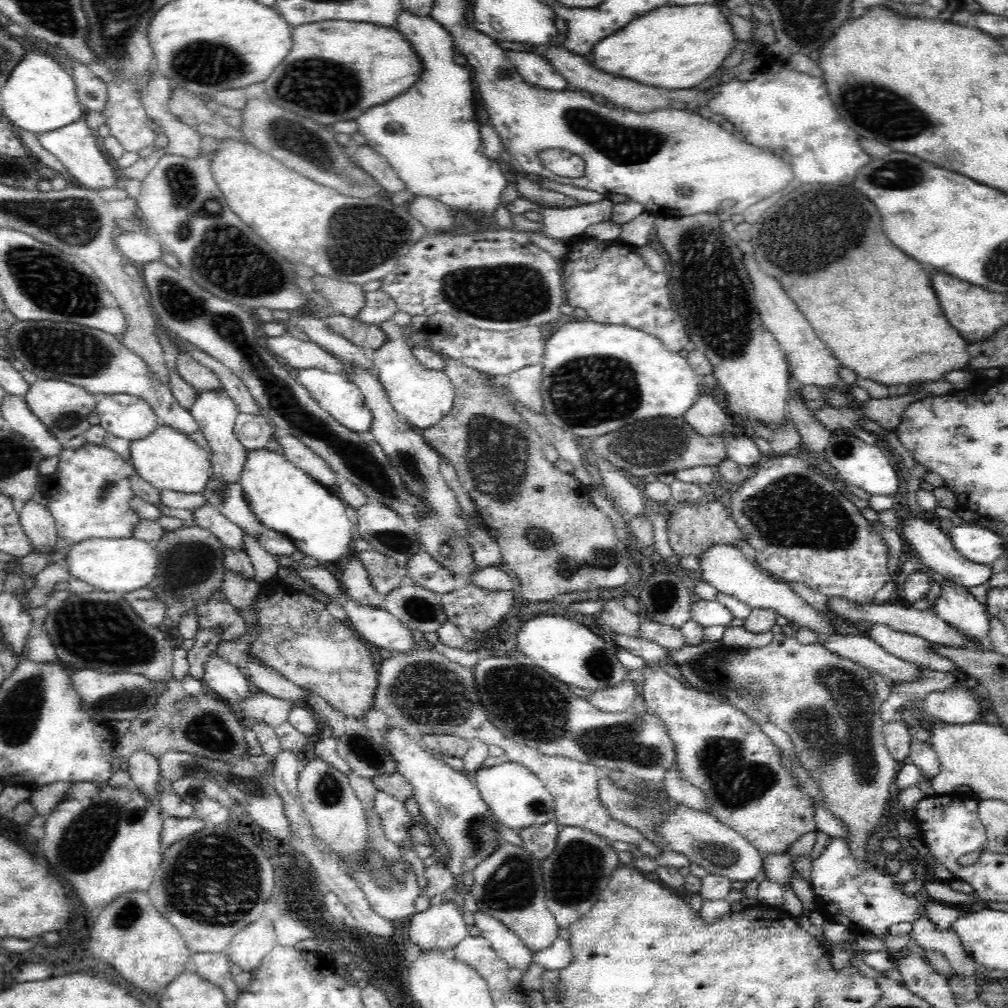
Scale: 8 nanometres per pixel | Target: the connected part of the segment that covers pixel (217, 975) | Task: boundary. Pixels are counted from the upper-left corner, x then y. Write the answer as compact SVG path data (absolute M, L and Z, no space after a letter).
M226 951L219 953L192 953L191 966L201 977L205 977L210 983L218 985L225 994L227 1002L234 1002L238 998L239 990L230 975L232 966Z

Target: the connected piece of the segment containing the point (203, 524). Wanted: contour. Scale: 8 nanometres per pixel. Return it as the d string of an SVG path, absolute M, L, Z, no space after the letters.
M207 503L192 512L192 520L196 522L196 526L213 532L226 548L232 550L240 550L241 548L246 552L242 529L220 513L218 507Z

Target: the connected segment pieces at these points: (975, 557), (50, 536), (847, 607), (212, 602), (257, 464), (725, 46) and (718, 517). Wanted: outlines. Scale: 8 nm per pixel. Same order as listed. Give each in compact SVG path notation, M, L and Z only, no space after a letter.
M974 521L953 526L948 534L954 548L976 563L988 565L998 558L1004 558L1005 546L1001 535L975 524Z
M32 500L22 504L17 509L22 528L33 541L32 552L56 553L54 546L59 543L55 531L55 520L45 505Z
M834 596L833 598L828 597L826 599L828 611L833 616L844 618L844 620L850 620L852 625L859 622L871 622L872 625L880 623L889 626L892 630L922 637L928 642L943 644L950 648L973 648L975 651L978 650L978 645L974 645L972 641L968 641L966 635L960 633L960 631L956 631L956 628L948 625L946 621L936 616L931 608L918 610L911 605L887 604L886 602L882 604L873 602L870 604L859 604L846 598L838 598L837 596Z
M218 588L212 593L205 603L198 605L195 608L195 612L198 620L198 629L202 627L212 628L221 636L222 642L233 642L233 640L239 639L245 633L243 618L237 614L236 609L227 601L222 588Z
M265 448L247 451L241 484L250 511L258 517L262 526L290 537L297 550L305 556L315 558L323 565L338 563L349 555L352 527L346 517L345 502L337 494L330 494L326 485L319 484L281 452Z
M718 6L662 7L606 36L587 58L607 73L651 87L680 90L698 86L710 78L739 43L728 18Z
M684 502L684 506L676 506L669 514L668 542L678 557L696 556L702 558L709 548L724 544L727 547L736 546L738 540L748 542L748 537L741 528L738 528L733 516L728 512L728 506L724 502L696 502L696 504Z

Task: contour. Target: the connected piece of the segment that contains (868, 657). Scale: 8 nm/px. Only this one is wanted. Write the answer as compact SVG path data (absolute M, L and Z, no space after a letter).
M866 634L832 635L820 642L832 654L851 660L871 674L878 673L891 682L915 681L915 664L886 652Z

